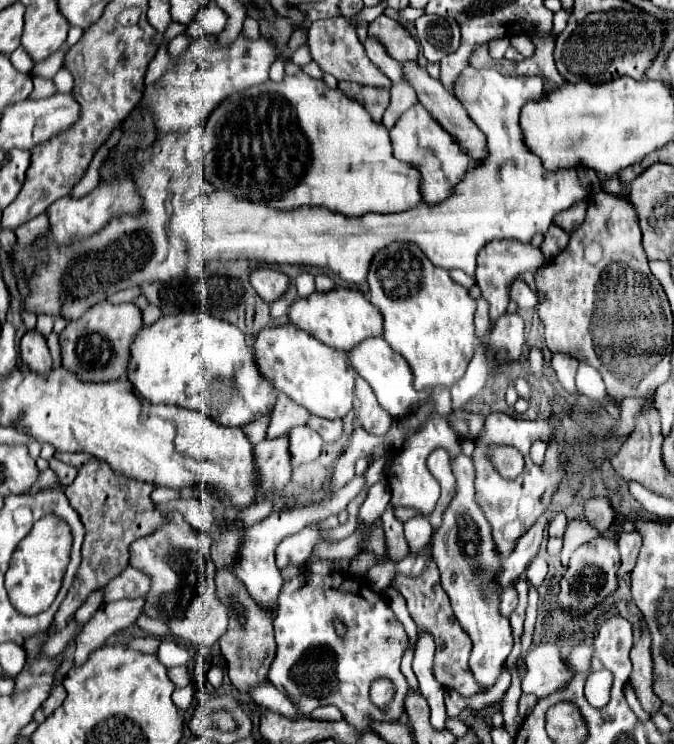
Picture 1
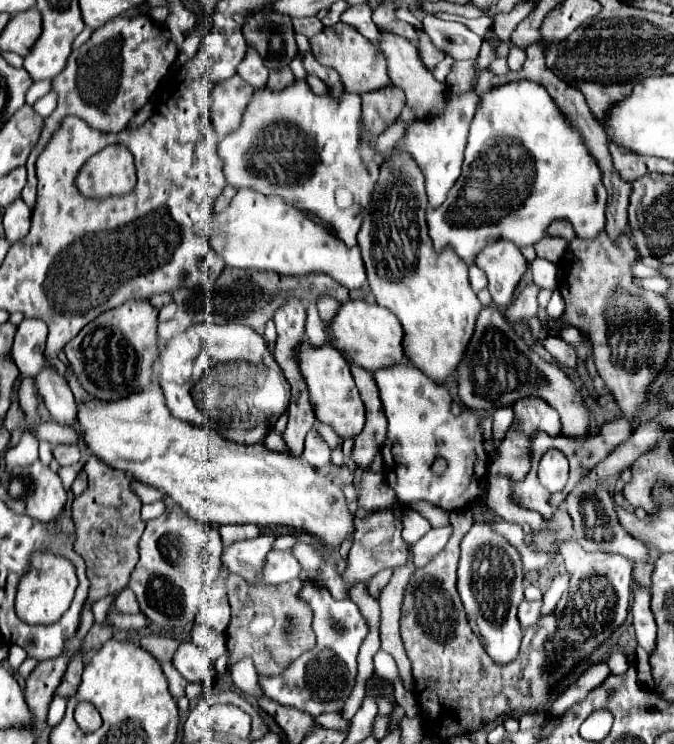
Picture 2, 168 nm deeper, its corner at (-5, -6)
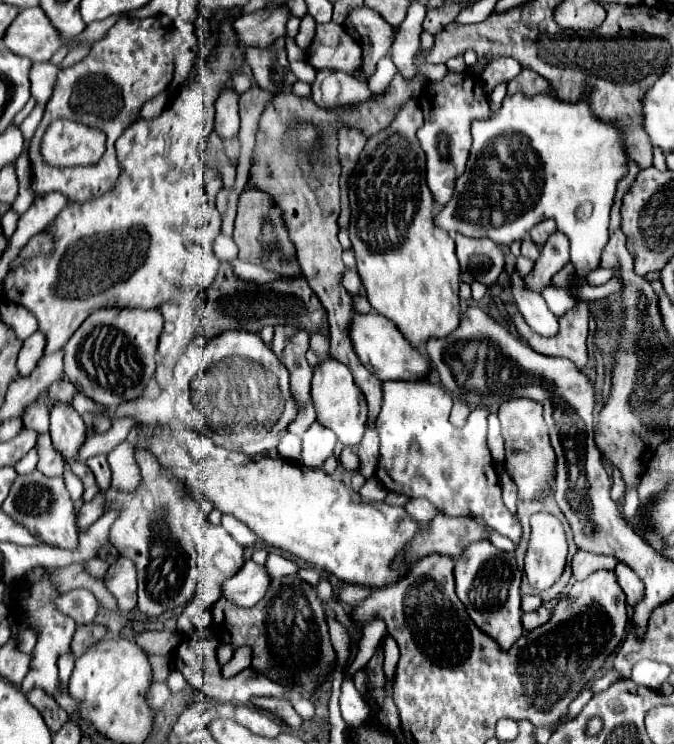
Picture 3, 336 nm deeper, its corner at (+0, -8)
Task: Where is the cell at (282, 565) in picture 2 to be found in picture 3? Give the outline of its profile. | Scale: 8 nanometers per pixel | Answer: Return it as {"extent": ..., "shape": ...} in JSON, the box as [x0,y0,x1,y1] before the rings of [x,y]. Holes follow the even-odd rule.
{"extent":[221,561,269,607],"shape":[[[247,561],[233,577],[221,583],[221,597],[239,607],[253,607],[259,599],[265,597],[267,587],[269,575],[265,567]]]}

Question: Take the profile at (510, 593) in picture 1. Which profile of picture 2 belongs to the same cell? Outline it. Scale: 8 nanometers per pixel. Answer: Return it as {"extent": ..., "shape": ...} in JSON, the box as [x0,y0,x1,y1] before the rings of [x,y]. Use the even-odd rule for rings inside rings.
{"extent":[518,601,540,629],"shape":[[[522,601],[520,603],[520,607],[518,607],[518,619],[520,619],[520,625],[526,629],[526,627],[530,627],[530,625],[534,625],[538,619],[540,619],[540,601],[534,601],[534,603],[530,603],[530,601]]]}

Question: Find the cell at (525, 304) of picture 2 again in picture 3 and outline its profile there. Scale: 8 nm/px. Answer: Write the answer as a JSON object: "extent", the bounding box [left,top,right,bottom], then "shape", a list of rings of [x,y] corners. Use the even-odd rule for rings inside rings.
{"extent":[525,231,569,293],"shape":[[[555,231],[543,245],[543,251],[535,261],[535,267],[529,279],[525,279],[525,283],[529,283],[529,287],[533,287],[533,291],[539,293],[541,287],[547,285],[551,277],[557,271],[561,271],[567,263],[569,263],[569,239],[565,233]]]}

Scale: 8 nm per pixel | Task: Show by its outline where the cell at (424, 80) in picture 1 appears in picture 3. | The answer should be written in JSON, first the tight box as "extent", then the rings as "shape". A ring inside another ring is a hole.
{"extent":[343,5,393,79],"shape":[[[367,5],[353,7],[343,25],[349,35],[353,35],[363,45],[363,63],[357,79],[365,79],[365,75],[375,71],[377,61],[387,55],[387,49],[391,49],[393,27]]]}

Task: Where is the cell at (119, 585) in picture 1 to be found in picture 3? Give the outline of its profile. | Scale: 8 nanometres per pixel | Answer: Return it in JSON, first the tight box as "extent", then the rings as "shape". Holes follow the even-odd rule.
{"extent":[55,589,97,625],"shape":[[[73,589],[69,593],[61,593],[55,603],[55,609],[69,615],[77,625],[91,623],[97,613],[97,599],[87,589]]]}

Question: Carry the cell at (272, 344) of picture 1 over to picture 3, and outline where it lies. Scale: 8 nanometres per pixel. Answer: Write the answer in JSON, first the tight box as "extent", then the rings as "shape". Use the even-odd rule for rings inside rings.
{"extent":[311,357,368,447],"shape":[[[325,357],[321,365],[315,367],[313,381],[311,381],[311,397],[317,409],[317,421],[323,427],[329,427],[333,433],[337,433],[337,439],[347,447],[357,447],[361,443],[361,437],[365,433],[367,425],[368,407],[361,389],[355,389],[353,373],[347,365],[339,363],[337,359]]]}

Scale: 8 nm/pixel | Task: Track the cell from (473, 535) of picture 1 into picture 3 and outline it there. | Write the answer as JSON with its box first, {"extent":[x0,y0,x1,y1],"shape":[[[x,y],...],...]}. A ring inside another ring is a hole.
{"extent":[455,541,521,649],"shape":[[[489,541],[473,543],[469,545],[461,559],[455,561],[455,591],[457,597],[467,607],[469,617],[483,629],[487,635],[493,635],[501,649],[509,649],[521,635],[521,595],[519,595],[519,583],[521,583],[521,571],[517,569],[513,553],[503,553],[495,549]]]}

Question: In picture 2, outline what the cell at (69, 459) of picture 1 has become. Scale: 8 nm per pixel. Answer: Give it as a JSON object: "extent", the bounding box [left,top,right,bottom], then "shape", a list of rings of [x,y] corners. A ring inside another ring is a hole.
{"extent":[54,445,82,465],"shape":[[[56,445],[54,447],[54,459],[58,465],[72,465],[82,459],[82,449],[78,445]]]}

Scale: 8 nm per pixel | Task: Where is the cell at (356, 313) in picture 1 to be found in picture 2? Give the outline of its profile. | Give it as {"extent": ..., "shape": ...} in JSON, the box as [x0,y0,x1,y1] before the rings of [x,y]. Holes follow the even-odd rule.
{"extent":[328,301,404,371],"shape":[[[346,301],[340,305],[336,317],[330,323],[330,331],[328,331],[330,343],[344,353],[346,357],[350,357],[352,363],[368,369],[368,371],[376,371],[388,365],[394,365],[398,361],[402,361],[404,353],[402,353],[402,325],[400,321],[394,317],[394,313],[390,313],[388,309],[376,305],[376,303],[366,303],[366,301]]]}

